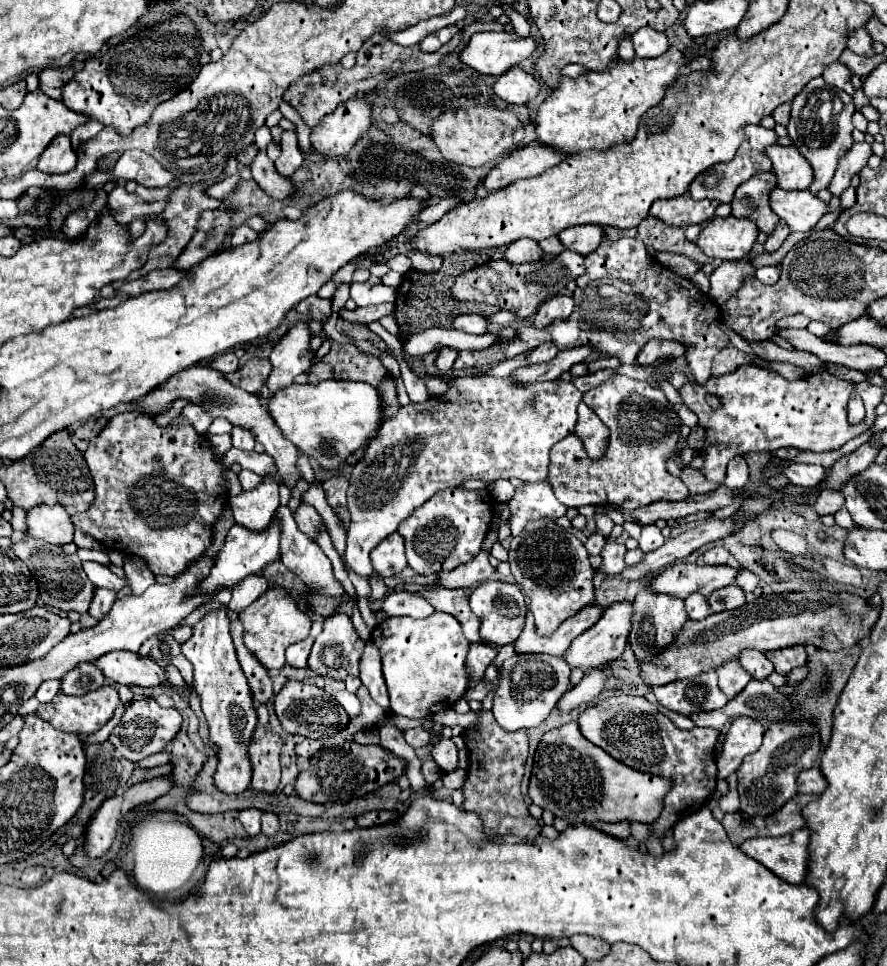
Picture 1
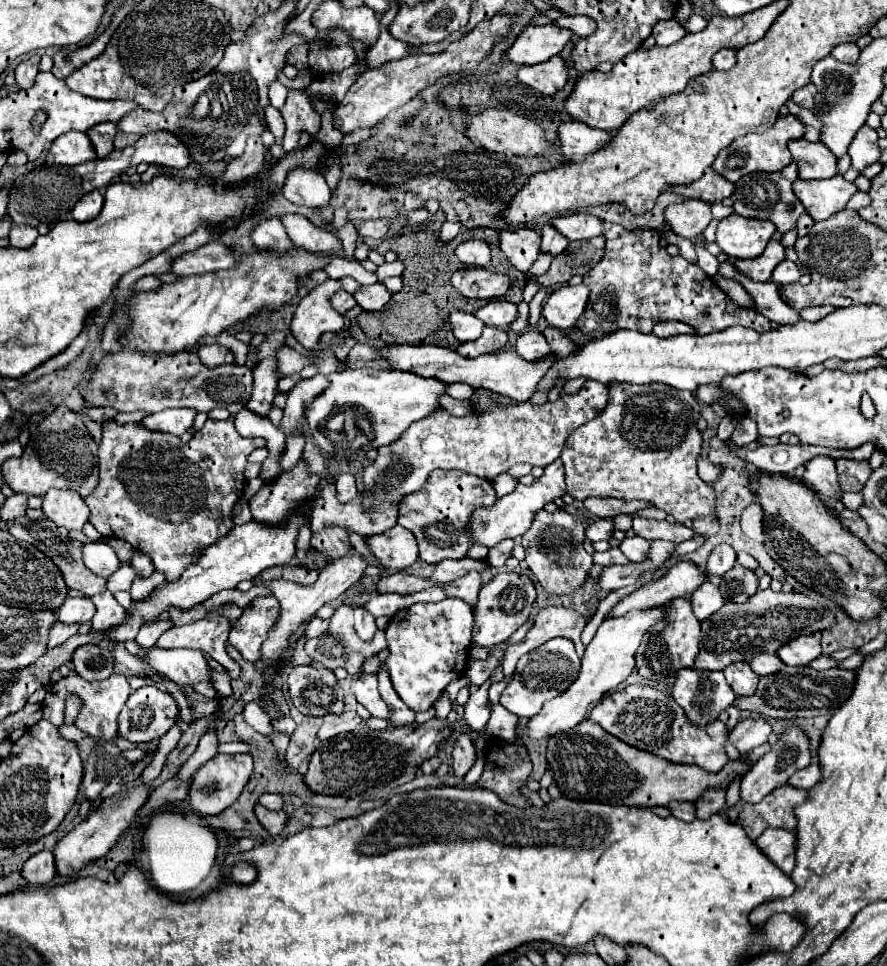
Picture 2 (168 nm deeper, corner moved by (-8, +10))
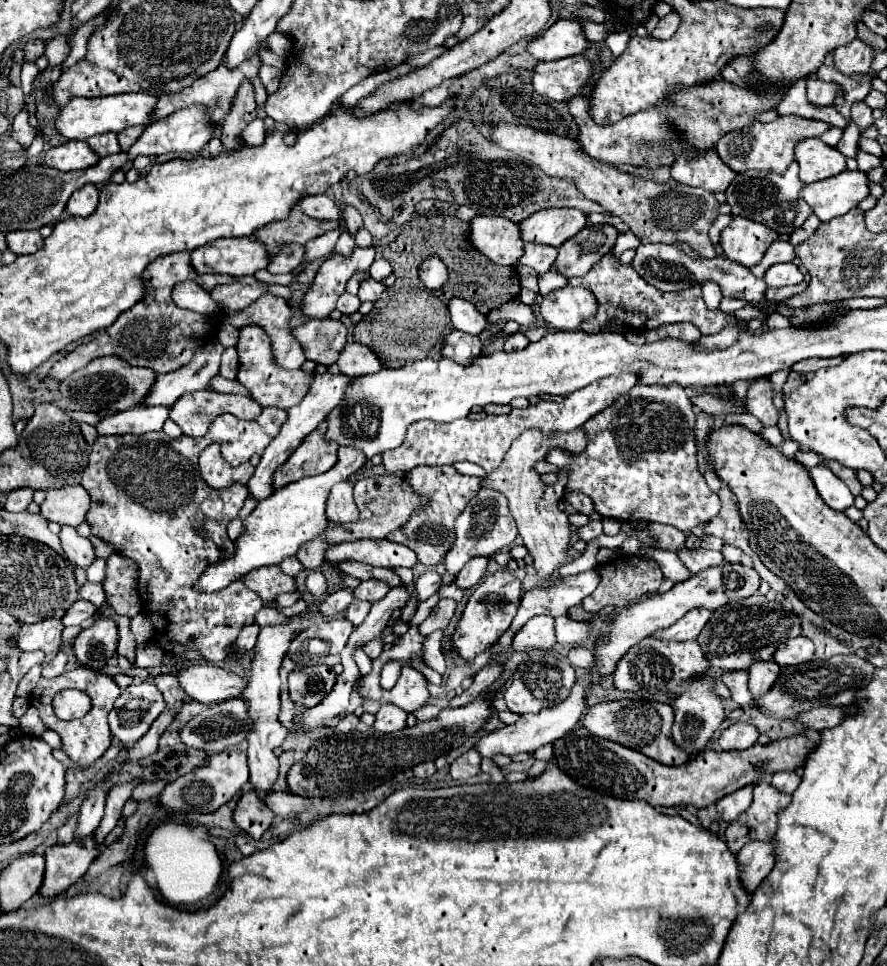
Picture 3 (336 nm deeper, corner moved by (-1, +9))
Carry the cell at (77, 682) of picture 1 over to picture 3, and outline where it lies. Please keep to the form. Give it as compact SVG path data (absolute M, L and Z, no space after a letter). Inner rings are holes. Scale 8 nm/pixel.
M98 616L90 628L82 630L74 640L74 654L86 668L102 668L116 654L118 626L112 618Z

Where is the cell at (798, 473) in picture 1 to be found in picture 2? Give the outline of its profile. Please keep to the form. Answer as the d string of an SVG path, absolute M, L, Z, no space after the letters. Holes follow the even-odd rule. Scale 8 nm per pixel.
M813 457L811 461L807 461L803 479L825 495L837 495L839 491L835 461L831 457Z

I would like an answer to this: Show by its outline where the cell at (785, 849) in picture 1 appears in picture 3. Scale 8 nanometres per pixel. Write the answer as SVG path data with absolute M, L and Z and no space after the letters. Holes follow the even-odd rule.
M754 842L746 844L738 854L738 868L740 868L740 880L746 892L754 892L760 882L768 876L770 868L774 866L774 854L772 854L772 842Z

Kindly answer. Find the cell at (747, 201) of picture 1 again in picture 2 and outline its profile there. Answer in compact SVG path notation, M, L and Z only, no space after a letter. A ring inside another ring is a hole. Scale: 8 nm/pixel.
M789 163L785 169L775 173L753 173L745 175L745 179L739 179L735 183L735 191L731 195L733 209L737 215L753 217L753 219L769 219L777 225L779 233L785 233L793 227L793 223L799 219L799 215L805 211L801 203L795 199L791 183L797 179L797 165Z

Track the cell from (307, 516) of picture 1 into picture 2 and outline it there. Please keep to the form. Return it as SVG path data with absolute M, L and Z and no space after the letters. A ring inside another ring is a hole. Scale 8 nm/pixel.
M327 525L325 529L313 533L311 547L321 549L321 551L329 551L329 557L335 559L339 555L345 555L345 551L349 551L351 543L349 543L347 531L343 531L341 527L335 527L335 525Z

